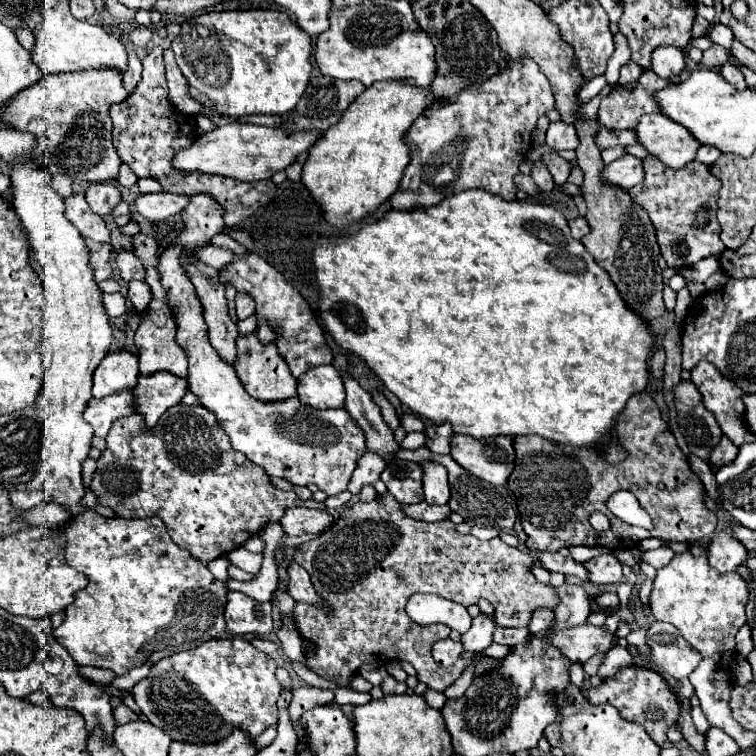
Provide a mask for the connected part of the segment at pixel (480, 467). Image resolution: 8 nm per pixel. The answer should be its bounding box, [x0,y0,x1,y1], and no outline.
[450,433,516,485]

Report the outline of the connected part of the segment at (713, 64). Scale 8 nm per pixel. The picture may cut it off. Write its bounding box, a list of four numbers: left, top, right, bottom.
[700,45,728,69]

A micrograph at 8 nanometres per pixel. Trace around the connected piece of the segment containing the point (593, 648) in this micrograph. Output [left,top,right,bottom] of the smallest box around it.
[548,625,616,663]

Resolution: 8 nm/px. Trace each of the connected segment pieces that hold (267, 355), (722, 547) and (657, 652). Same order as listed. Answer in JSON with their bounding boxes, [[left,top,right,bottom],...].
[[234,333,296,401],[708,533,748,573],[646,623,702,679]]

